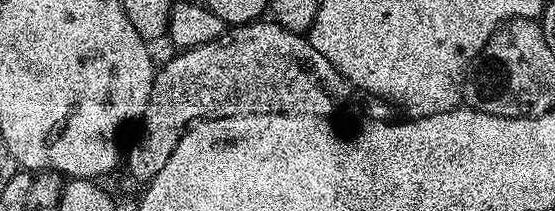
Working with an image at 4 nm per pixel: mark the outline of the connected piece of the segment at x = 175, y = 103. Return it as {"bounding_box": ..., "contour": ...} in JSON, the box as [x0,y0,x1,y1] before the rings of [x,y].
{"bounding_box":[121,20,355,195],"contour":[[[258,20],[256,22],[247,22],[243,26],[234,26],[226,29],[225,33],[221,34],[215,40],[211,40],[211,44],[196,46],[190,50],[174,53],[174,55],[174,58],[171,59],[170,62],[165,62],[162,66],[160,63],[159,69],[154,73],[151,96],[149,97],[149,103],[145,105],[145,112],[143,115],[145,135],[143,135],[142,138],[130,148],[130,150],[129,147],[127,150],[127,161],[123,166],[126,178],[122,180],[121,186],[129,194],[135,193],[134,195],[136,195],[138,191],[149,185],[152,178],[157,177],[157,173],[159,173],[162,168],[169,166],[171,152],[175,152],[177,142],[180,140],[182,134],[184,134],[186,129],[192,126],[194,122],[199,122],[202,118],[226,118],[227,116],[251,116],[252,114],[290,114],[291,116],[329,118],[330,116],[333,116],[333,113],[335,113],[336,110],[352,96],[352,94],[355,94],[354,87],[350,86],[349,81],[347,81],[345,77],[335,69],[331,64],[331,60],[327,60],[327,56],[323,56],[323,52],[317,51],[317,49],[309,43],[309,39],[304,33],[283,28],[279,23],[272,20]]]}

